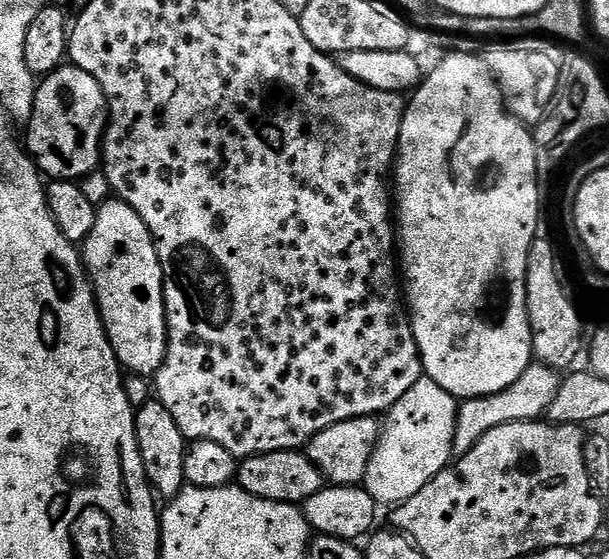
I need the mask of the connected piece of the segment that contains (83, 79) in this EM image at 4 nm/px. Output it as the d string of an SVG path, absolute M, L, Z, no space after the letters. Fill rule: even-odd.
M63 64L40 79L35 108L27 123L27 153L38 171L49 180L80 180L101 166L101 142L105 138L107 111L103 88L91 72Z

